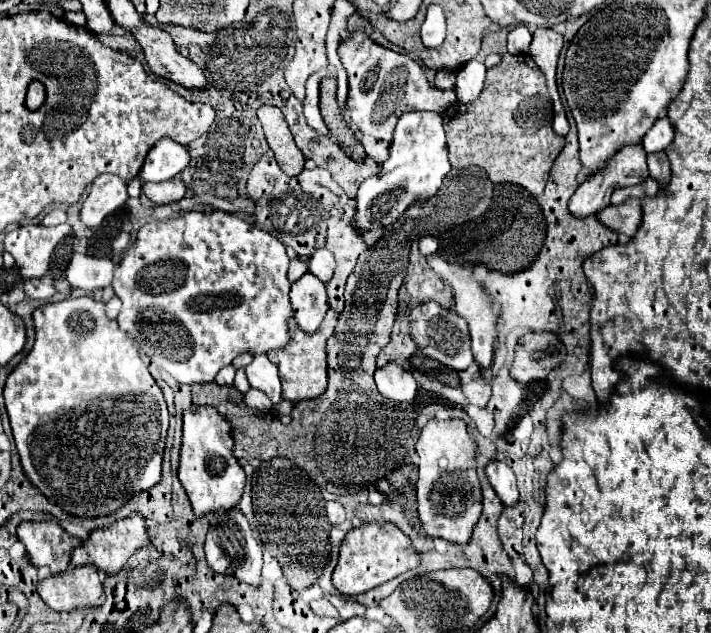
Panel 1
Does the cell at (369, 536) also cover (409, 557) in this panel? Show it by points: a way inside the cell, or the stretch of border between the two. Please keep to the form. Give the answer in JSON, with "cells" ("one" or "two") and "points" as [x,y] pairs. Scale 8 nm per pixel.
{"cells":"one","points":[[387,556],[401,553]]}

